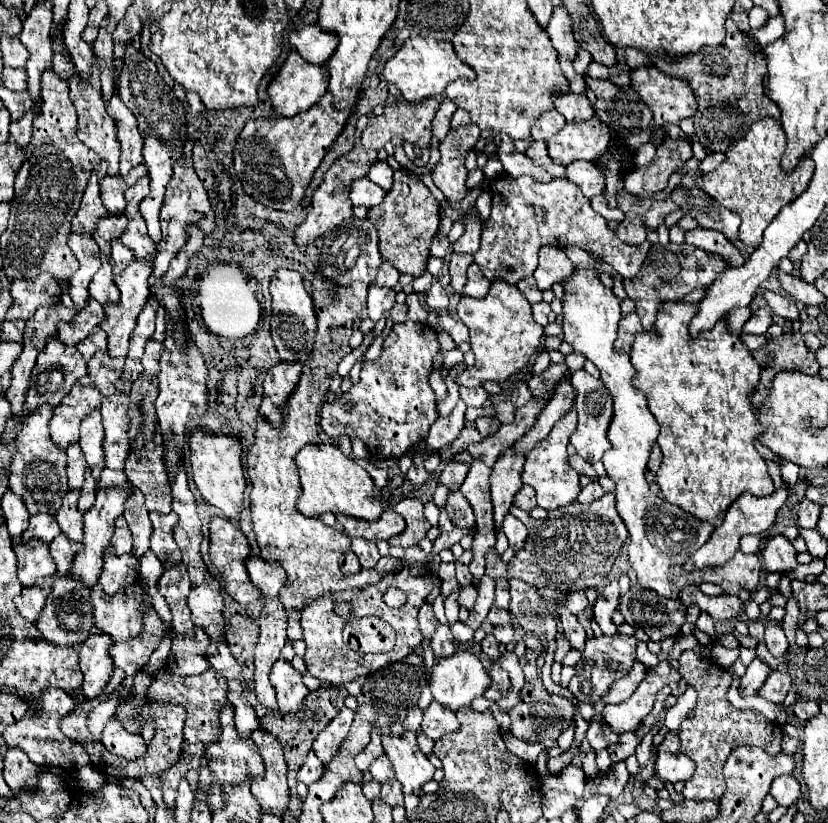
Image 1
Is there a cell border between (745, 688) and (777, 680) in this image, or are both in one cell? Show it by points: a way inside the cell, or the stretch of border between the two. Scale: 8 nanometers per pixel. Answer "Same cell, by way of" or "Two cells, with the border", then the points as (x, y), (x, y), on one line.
Two cells, with the border (757, 695), (757, 692), (759, 692), (760, 687), (762, 687), (762, 685), (764, 685), (764, 683), (766, 682), (768, 675), (771, 673), (771, 670)

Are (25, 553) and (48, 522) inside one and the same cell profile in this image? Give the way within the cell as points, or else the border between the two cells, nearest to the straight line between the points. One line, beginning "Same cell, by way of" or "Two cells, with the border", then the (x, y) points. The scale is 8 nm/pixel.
Two cells, with the border (21, 537), (25, 542), (30, 542), (32, 539), (37, 539), (45, 541), (47, 544), (49, 544)

